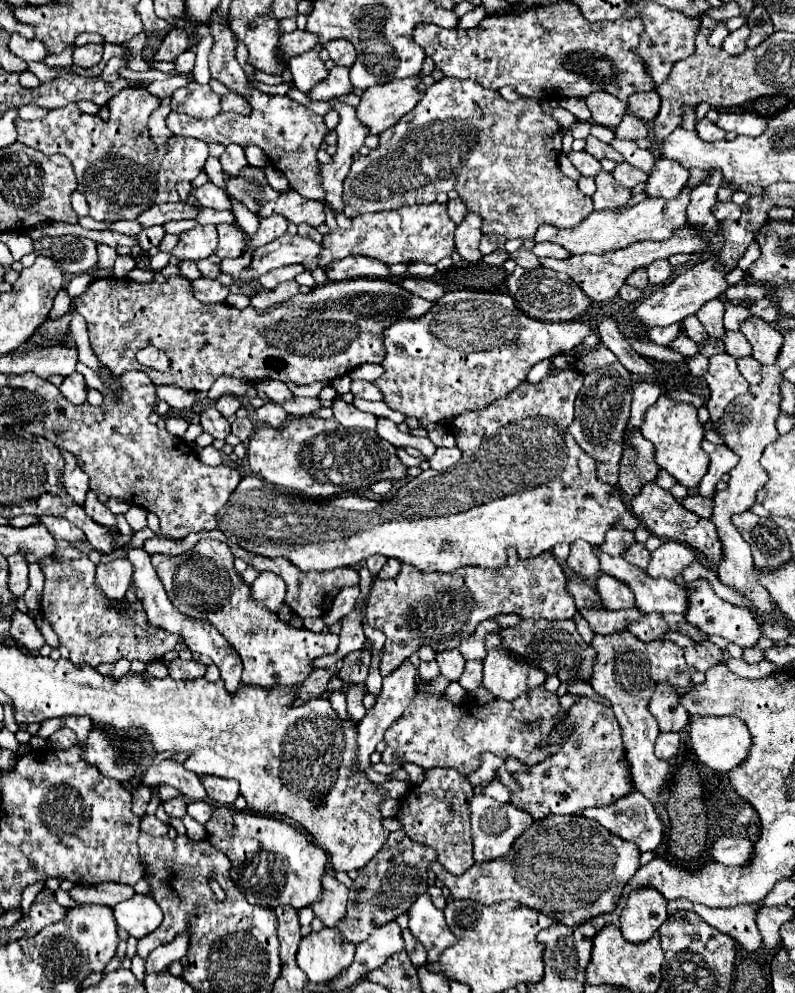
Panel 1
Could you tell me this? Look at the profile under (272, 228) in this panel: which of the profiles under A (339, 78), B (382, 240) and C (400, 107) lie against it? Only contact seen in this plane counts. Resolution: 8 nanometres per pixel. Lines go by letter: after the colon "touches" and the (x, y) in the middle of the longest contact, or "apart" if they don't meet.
A: apart
B: apart
C: apart

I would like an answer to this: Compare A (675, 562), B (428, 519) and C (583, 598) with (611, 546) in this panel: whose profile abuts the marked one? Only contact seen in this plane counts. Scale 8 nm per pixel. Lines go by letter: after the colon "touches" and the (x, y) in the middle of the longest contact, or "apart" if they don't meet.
A: apart
B: touches (614, 527)
C: apart

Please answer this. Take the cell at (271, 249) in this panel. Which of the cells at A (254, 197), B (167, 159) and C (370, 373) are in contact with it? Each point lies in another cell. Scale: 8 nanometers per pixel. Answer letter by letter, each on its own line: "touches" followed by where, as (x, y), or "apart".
A: apart
B: apart
C: apart

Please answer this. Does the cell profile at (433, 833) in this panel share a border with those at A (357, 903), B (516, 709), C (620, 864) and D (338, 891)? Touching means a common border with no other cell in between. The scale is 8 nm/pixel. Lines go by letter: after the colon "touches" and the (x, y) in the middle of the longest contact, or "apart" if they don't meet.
A: touches (420, 843)
B: touches (448, 767)
C: touches (451, 872)
D: apart

